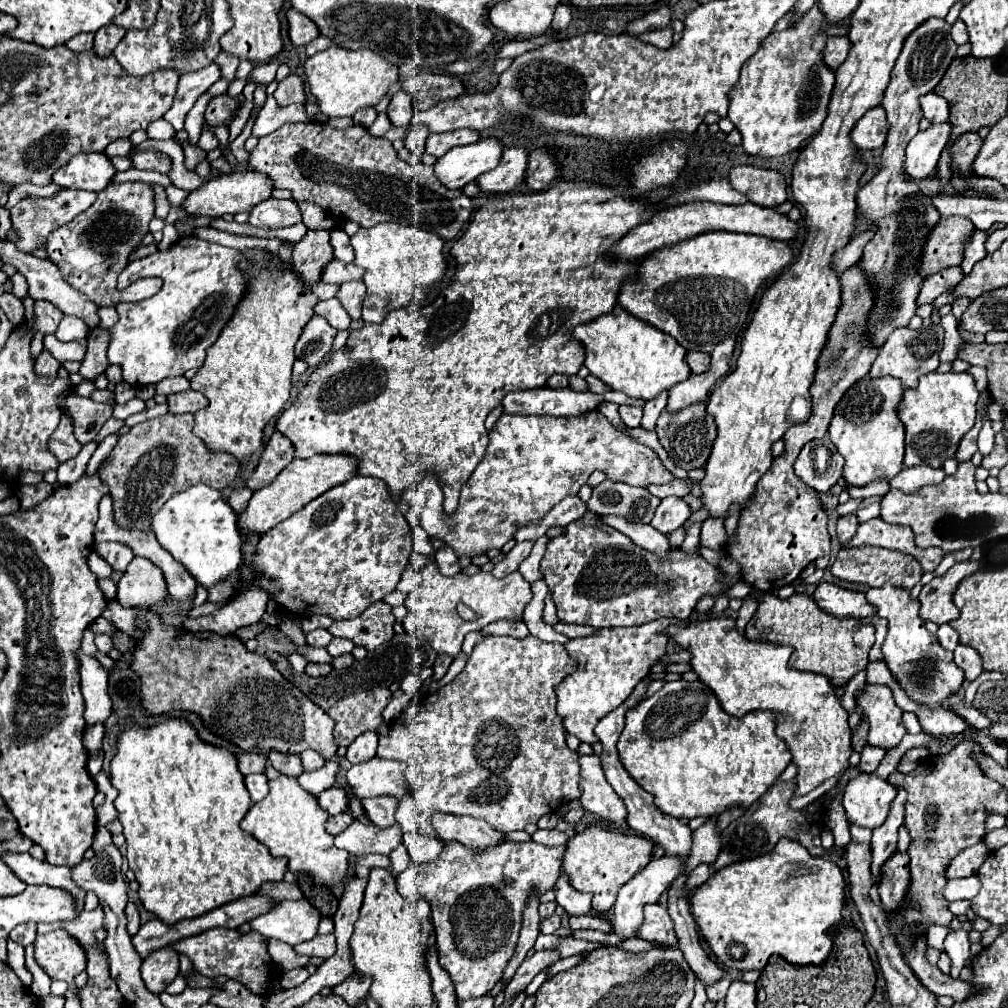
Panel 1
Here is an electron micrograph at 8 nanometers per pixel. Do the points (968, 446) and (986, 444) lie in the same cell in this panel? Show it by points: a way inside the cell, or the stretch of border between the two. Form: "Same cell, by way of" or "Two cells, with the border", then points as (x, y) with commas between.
Two cells, with the border (978, 450), (978, 436), (983, 426), (982, 418), (980, 416)

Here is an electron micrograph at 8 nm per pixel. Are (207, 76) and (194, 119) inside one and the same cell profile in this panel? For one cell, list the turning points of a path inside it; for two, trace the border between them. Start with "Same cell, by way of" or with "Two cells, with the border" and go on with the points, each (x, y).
Two cells, with the border (184, 130), (184, 121), (187, 113), (189, 113), (189, 111), (193, 108), (197, 99), (203, 93), (208, 92)

